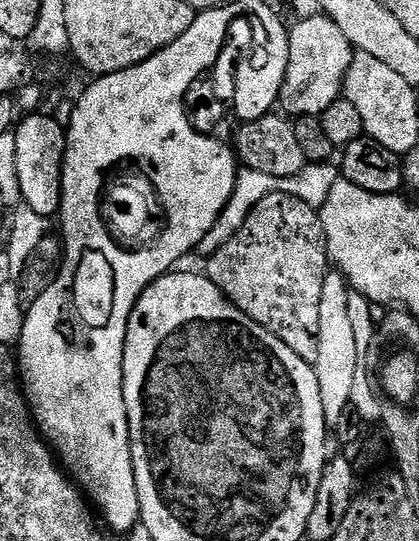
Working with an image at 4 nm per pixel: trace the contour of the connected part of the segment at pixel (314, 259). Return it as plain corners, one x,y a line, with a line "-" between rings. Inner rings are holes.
275,193
271,197
263,197
263,201
259,201
259,205
255,205
255,209
251,209
247,221
243,221
243,229
239,229
239,233
235,233
235,237
231,237
231,241
227,241
227,245
220,247
208,259
204,267
203,271
207,278
225,294
225,298
229,302
235,304
244,315
251,317
251,321
263,325
271,334
279,337
279,341
283,341
283,345
287,345
287,349
295,349
295,353
299,353
299,357
303,357
303,361
313,363
317,360
319,357
319,301
323,297
323,281
331,270
327,237
323,233
323,221
318,208
307,205
303,201
299,201
299,197
291,197
287,193

